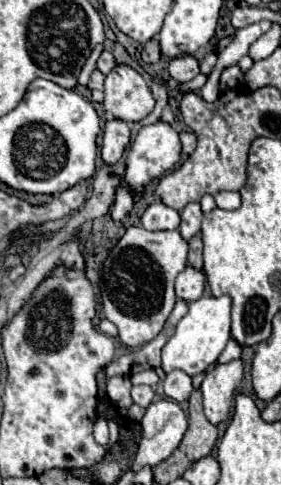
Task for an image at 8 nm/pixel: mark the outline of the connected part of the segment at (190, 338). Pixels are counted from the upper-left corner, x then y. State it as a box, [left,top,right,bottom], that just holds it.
[163,296,231,376]

